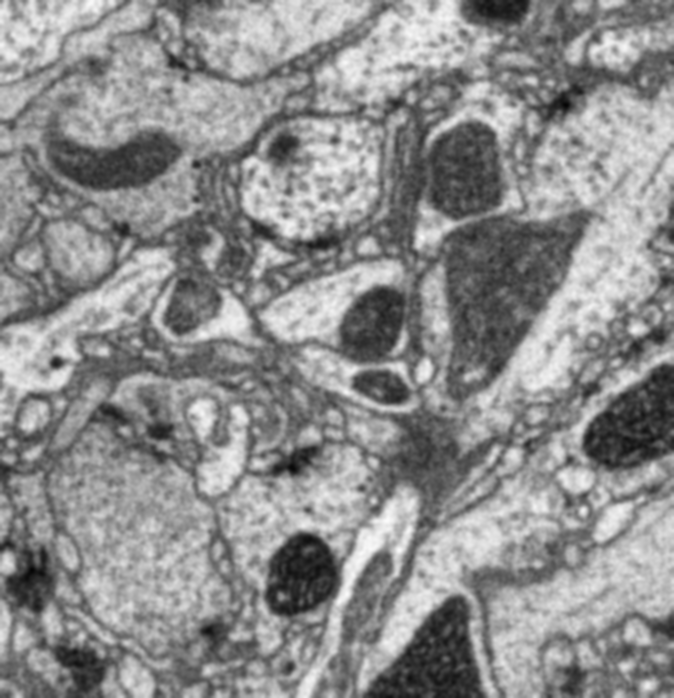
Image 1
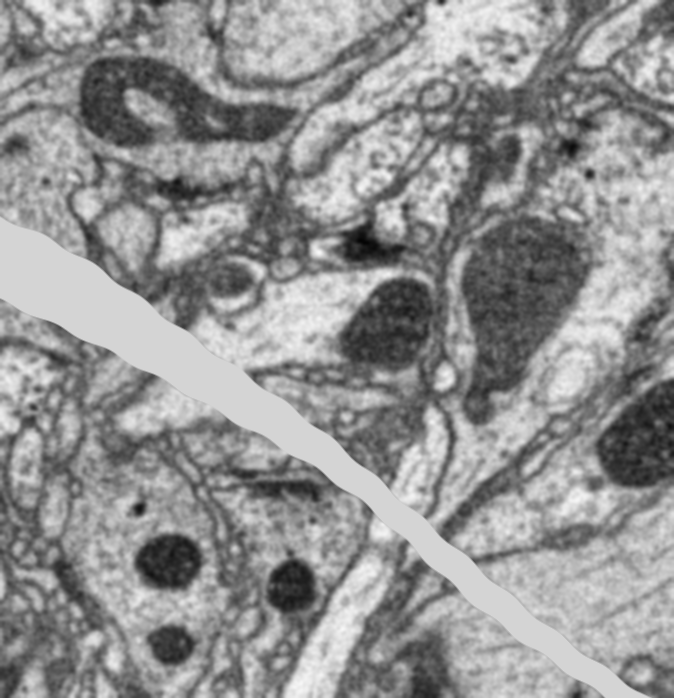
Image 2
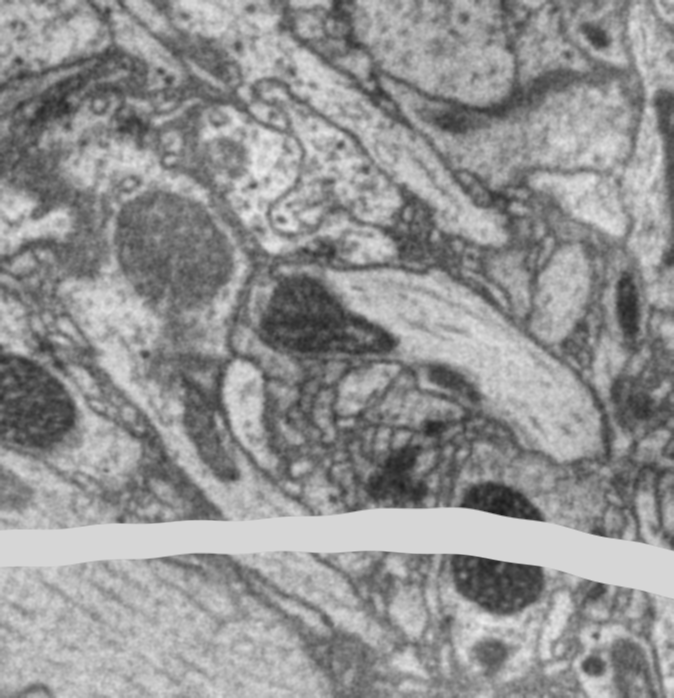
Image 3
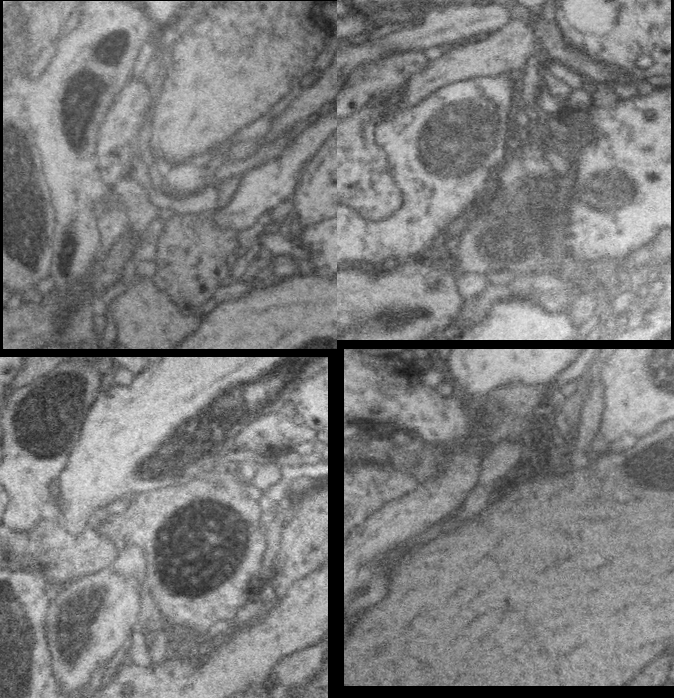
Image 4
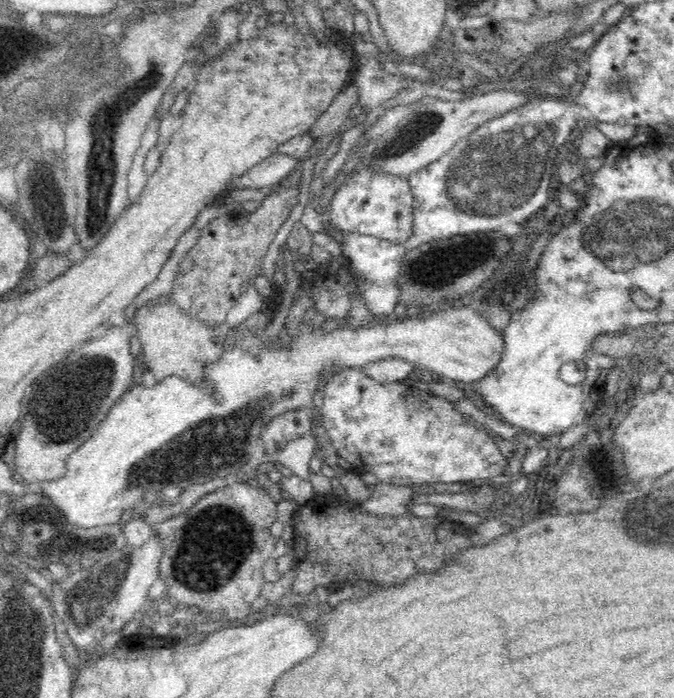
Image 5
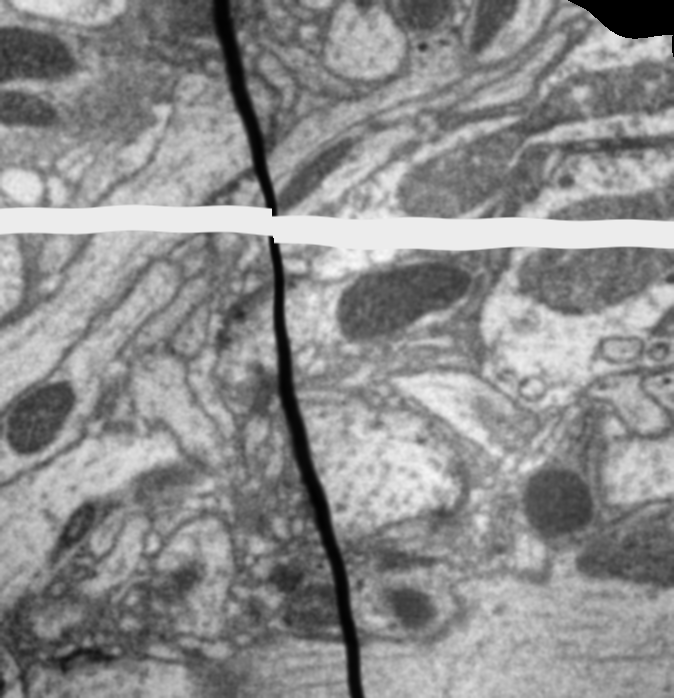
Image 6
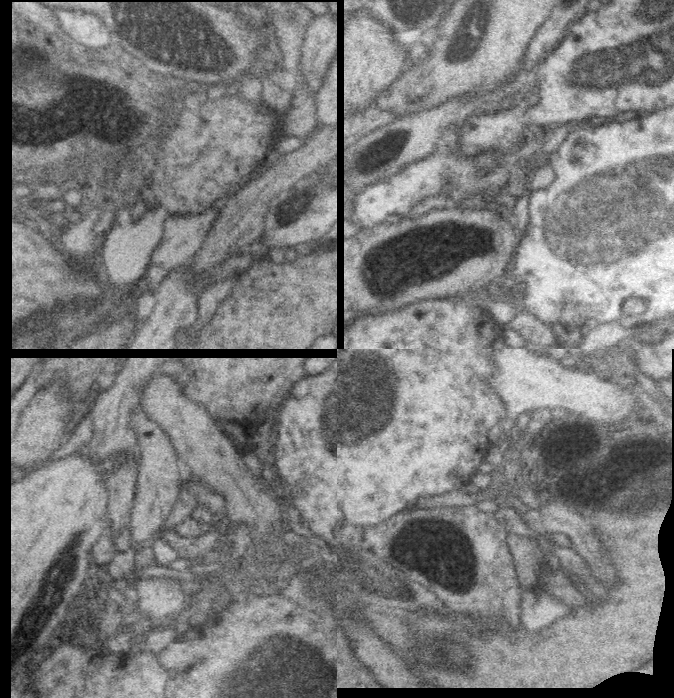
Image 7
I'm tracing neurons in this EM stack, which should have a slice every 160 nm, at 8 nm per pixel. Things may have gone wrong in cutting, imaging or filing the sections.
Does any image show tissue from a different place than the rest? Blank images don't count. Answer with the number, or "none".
none

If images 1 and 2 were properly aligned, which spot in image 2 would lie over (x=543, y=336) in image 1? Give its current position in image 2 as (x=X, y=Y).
(x=563, y=346)

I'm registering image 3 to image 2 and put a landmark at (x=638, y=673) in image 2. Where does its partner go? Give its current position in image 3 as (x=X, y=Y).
(x=33, y=677)

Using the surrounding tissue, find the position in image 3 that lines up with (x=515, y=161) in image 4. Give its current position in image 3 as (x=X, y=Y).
(x=170, y=184)

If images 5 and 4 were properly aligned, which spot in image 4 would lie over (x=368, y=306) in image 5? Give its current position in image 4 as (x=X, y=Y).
(x=345, y=278)

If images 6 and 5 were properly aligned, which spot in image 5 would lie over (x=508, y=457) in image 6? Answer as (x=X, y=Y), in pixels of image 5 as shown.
(x=558, y=426)

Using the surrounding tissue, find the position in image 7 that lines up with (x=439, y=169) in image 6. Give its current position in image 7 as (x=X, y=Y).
(x=451, y=156)

